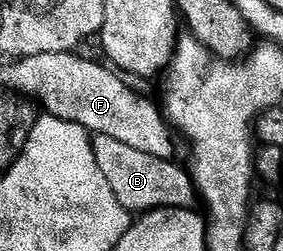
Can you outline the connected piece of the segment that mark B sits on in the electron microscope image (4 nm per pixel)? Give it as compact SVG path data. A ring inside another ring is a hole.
M94 135L91 141L95 162L99 162L103 178L107 178L119 206L126 208L129 213L144 214L154 212L157 208L192 209L198 203L192 175L186 169L184 172L177 162L155 158L155 154L143 154L143 150L123 146L123 142L115 142L115 138Z

